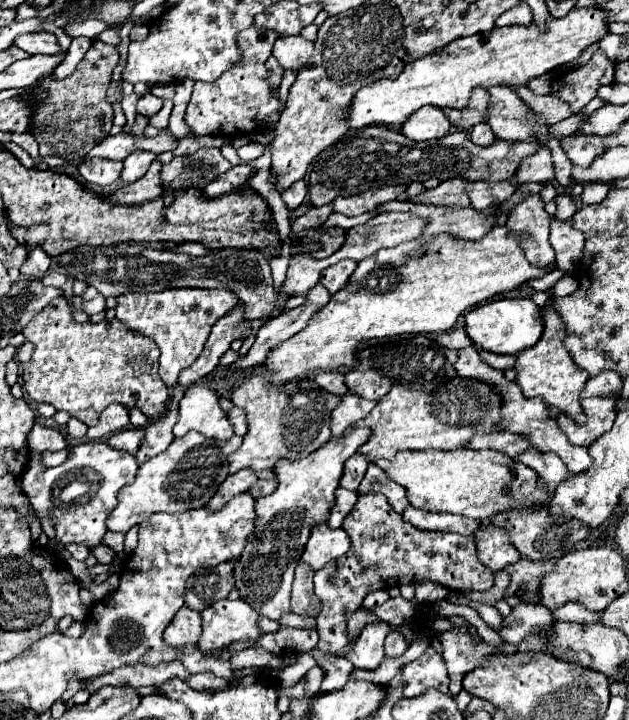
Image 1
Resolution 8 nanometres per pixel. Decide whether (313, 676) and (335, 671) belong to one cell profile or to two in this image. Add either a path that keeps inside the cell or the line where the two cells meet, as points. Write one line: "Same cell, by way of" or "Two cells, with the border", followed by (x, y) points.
Two cells, with the border (317, 664), (322, 666), (324, 672), (323, 681), (320, 685), (320, 690), (318, 694)

